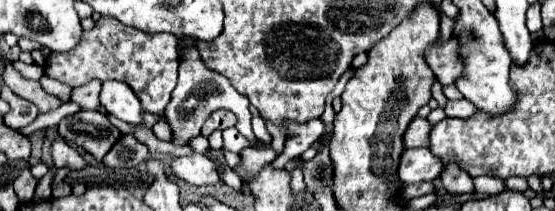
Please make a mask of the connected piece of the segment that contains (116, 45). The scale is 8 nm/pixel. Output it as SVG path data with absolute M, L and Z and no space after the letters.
M100 18L92 30L84 30L78 46L68 52L50 52L44 64L46 76L60 80L72 88L84 86L90 80L120 80L126 82L140 98L146 112L162 116L178 78L178 38L166 32L146 34L128 28L112 18Z

